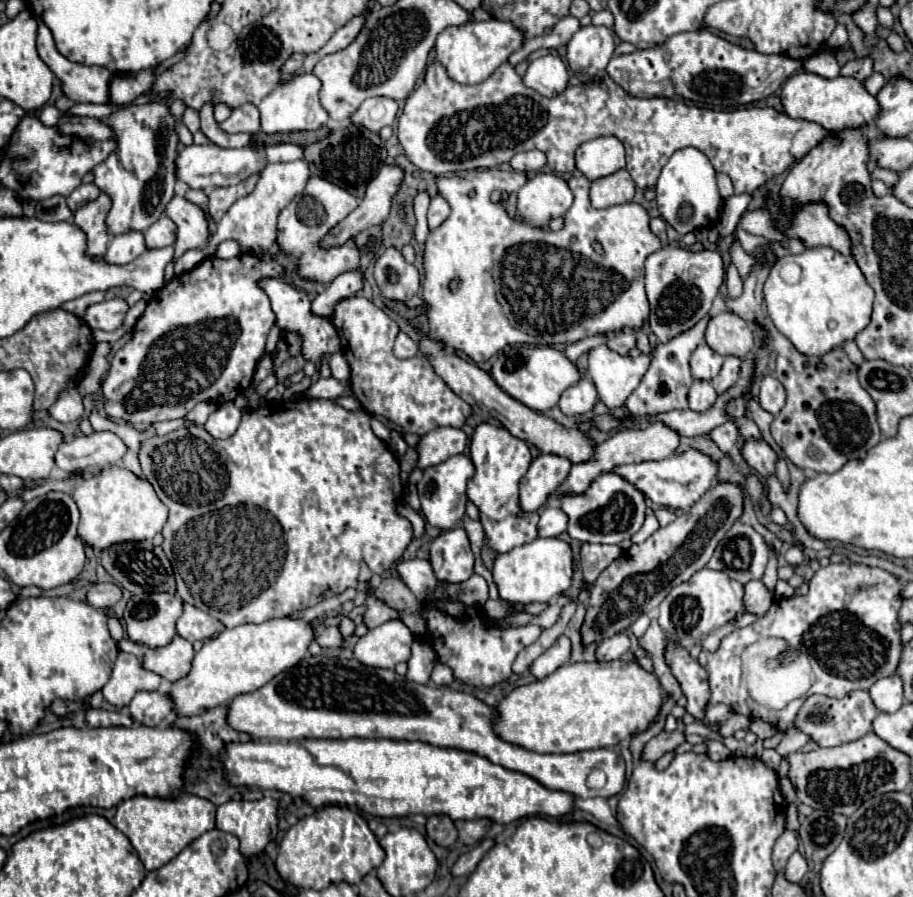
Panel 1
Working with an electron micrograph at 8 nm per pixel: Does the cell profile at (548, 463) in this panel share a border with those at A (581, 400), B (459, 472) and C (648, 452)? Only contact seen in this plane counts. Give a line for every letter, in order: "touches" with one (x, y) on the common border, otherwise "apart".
A: apart
B: apart
C: touches (562, 482)

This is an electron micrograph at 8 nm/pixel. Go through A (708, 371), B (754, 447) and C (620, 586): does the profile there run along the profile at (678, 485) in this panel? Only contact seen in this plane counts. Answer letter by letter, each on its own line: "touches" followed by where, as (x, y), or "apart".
A: apart
B: apart
C: touches (700, 498)

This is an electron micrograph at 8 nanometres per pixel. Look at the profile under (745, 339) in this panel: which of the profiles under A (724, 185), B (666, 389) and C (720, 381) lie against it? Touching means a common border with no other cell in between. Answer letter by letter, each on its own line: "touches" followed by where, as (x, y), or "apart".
A: apart
B: touches (705, 328)
C: touches (733, 354)

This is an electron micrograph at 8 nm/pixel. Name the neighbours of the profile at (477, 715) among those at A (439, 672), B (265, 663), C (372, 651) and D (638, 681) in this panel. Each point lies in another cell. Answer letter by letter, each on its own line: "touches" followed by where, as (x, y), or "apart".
A: touches (439, 686)
B: touches (267, 682)
C: touches (371, 666)
D: touches (541, 752)

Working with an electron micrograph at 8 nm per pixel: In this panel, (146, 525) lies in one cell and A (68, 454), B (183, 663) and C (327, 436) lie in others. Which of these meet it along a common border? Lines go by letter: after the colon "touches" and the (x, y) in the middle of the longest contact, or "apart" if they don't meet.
A: touches (104, 468)
B: apart
C: touches (159, 500)

